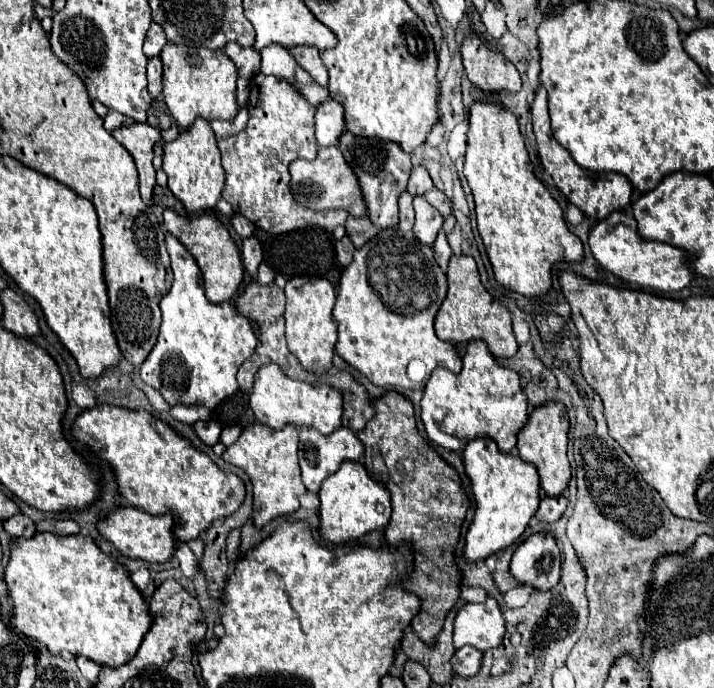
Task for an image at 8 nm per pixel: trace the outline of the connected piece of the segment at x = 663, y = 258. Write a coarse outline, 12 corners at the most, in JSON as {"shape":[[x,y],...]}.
{"shape":[[612,213],[590,229],[594,259],[624,283],[672,293],[690,283],[684,251],[638,237]]}

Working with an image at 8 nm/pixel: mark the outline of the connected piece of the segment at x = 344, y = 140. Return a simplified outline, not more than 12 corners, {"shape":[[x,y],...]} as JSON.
{"shape":[[338,139],[358,177],[368,219],[398,225],[410,155],[396,143]]}

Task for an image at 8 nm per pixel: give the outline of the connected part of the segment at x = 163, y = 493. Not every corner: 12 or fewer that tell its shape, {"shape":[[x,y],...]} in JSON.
{"shape":[[144,409],[74,419],[76,437],[114,469],[118,493],[170,513],[196,539],[244,501],[220,471]]}

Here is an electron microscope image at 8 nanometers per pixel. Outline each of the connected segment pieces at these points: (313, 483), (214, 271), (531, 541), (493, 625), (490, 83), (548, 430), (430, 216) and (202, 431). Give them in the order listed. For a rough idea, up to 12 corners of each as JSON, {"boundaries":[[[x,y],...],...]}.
{"boundaries":[[[346,427],[300,429],[300,469],[310,493],[364,447]],[[164,211],[164,227],[196,259],[210,303],[238,291],[244,267],[212,215]],[[552,533],[528,537],[512,555],[520,585],[548,591],[560,581]],[[494,599],[466,603],[454,619],[454,647],[482,653],[504,637]],[[476,35],[460,47],[468,79],[482,91],[518,93],[518,69]],[[550,401],[532,411],[518,455],[548,497],[570,483],[568,415]],[[414,197],[414,235],[434,245],[442,215],[422,197]],[[214,419],[198,421],[194,427],[202,443],[214,447],[222,426]]]}

